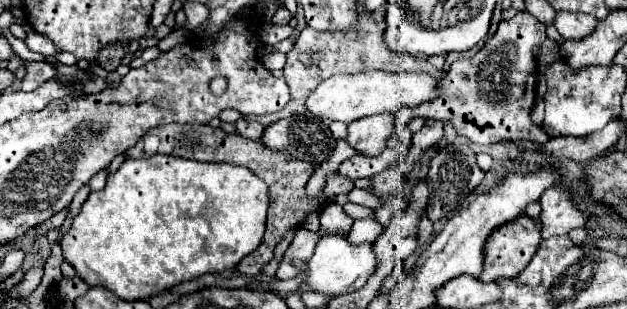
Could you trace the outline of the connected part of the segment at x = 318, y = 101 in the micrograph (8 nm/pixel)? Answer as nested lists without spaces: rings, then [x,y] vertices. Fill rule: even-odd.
[[[365,71],[359,75],[335,75],[323,81],[307,99],[307,109],[313,115],[331,121],[351,123],[355,119],[379,113],[397,113],[403,107],[417,107],[425,101],[433,101],[439,95],[437,79],[423,73],[387,73]]]

